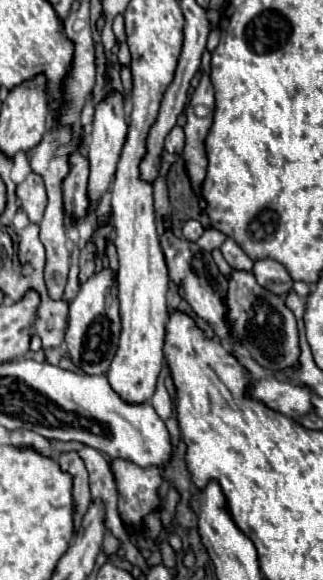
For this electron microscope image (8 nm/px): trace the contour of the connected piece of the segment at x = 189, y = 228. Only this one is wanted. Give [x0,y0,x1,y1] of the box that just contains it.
[182,221,204,241]

